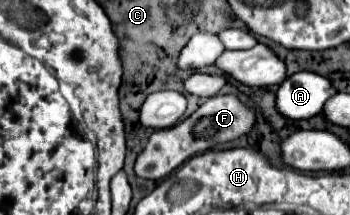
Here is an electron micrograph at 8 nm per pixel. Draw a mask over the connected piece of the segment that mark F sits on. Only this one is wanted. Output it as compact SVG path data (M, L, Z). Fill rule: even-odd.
M213 96L205 104L201 104L189 118L183 122L167 128L167 130L155 130L149 136L147 146L141 150L141 154L135 160L135 174L139 178L149 180L163 180L167 178L177 166L181 166L185 160L189 160L197 152L205 152L221 142L231 142L243 134L247 134L255 124L255 114L239 102L237 96Z

